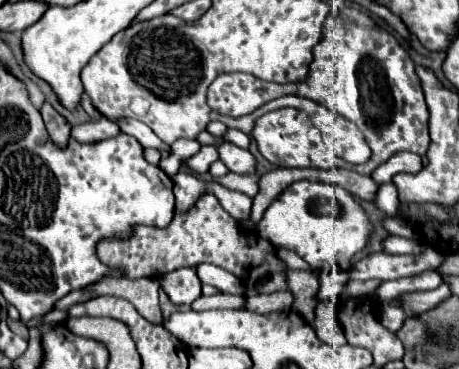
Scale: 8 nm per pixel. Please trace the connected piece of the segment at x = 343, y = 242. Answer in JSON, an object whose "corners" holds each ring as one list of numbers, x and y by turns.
{"corners":[[294,181,290,183,266,209,258,223,258,235,272,241,276,249,290,249,306,263,312,271,320,273,326,269,350,269,350,259,356,251,364,249,370,235,370,221,346,189,328,183]]}

